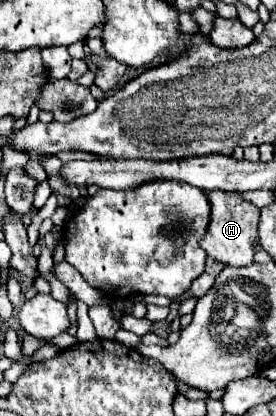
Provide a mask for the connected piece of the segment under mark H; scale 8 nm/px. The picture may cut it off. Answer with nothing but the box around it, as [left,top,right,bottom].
[201,191,259,267]

